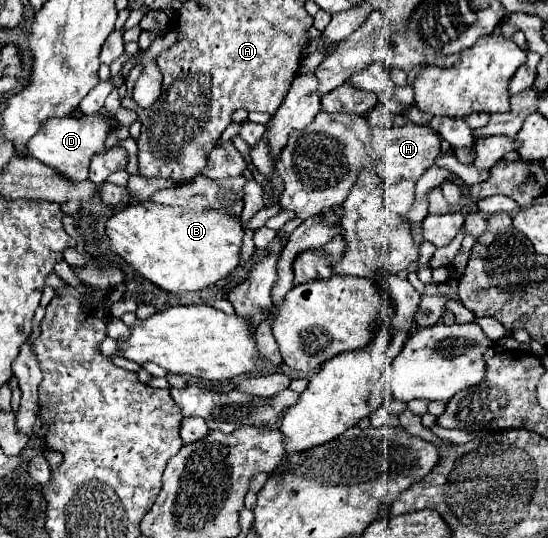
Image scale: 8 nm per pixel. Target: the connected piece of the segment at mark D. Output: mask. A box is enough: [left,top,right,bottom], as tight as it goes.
[28,109,112,183]

